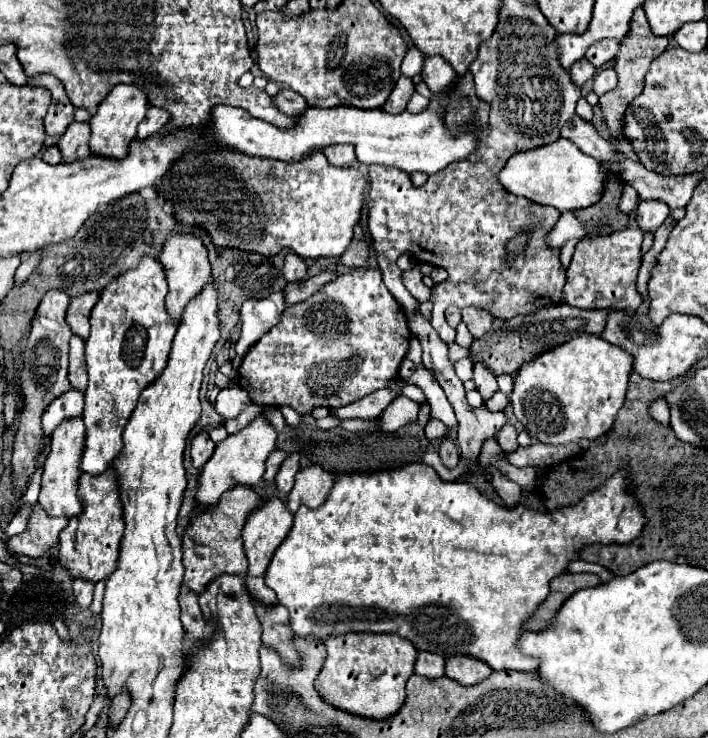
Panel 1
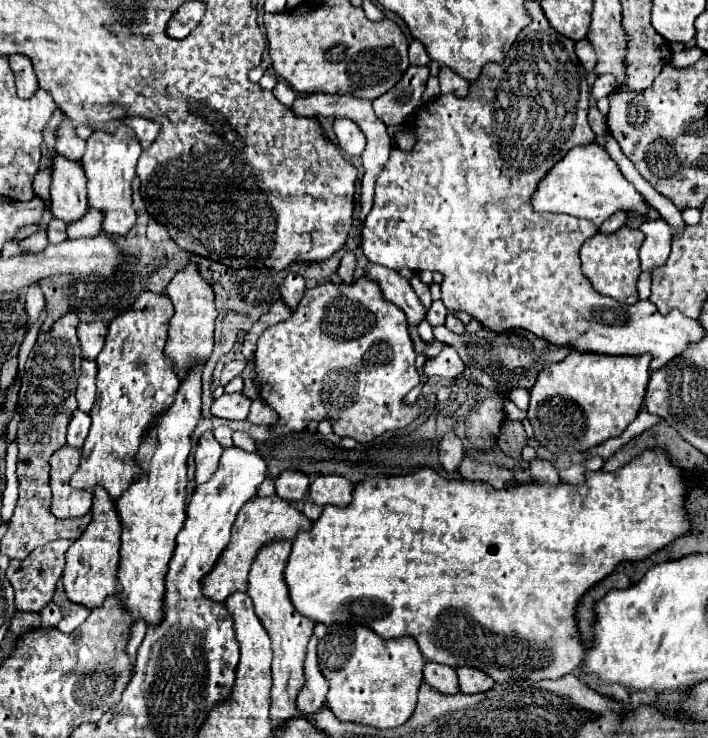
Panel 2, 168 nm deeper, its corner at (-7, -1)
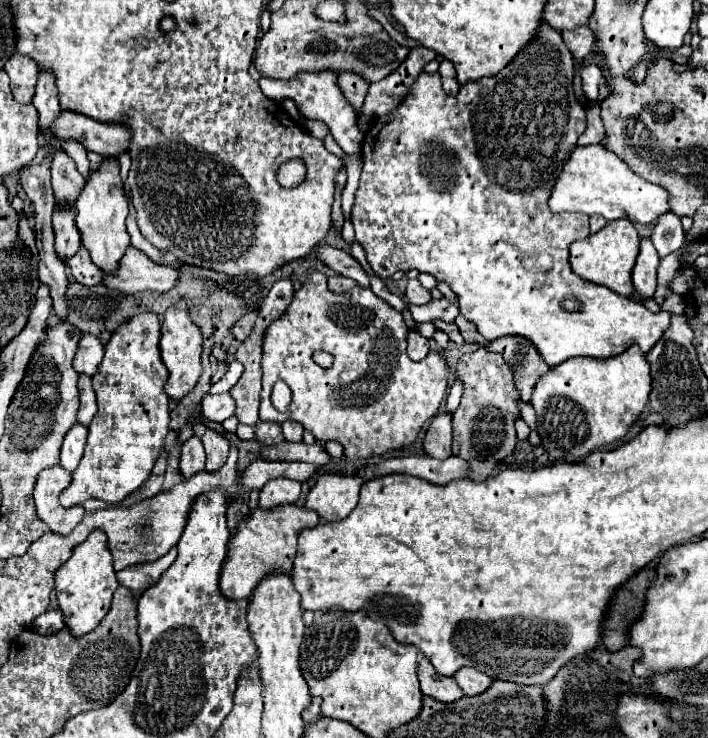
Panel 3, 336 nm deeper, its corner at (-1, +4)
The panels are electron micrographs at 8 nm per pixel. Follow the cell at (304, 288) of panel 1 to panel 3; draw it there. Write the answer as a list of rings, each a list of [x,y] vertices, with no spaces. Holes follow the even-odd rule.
[[[254,310],[254,312],[248,312],[246,316],[242,316],[236,324],[234,324],[234,328],[232,328],[232,334],[236,336],[236,340],[246,340],[248,336],[250,336],[250,332],[252,332],[252,328],[254,328],[254,322],[256,322],[256,318],[258,318],[258,312]]]

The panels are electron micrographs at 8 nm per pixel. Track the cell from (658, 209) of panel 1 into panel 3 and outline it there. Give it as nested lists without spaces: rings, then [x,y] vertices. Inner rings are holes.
[[[650,238],[640,240],[640,254],[634,264],[632,272],[632,282],[636,292],[640,292],[646,298],[652,298],[656,292],[656,270],[660,264],[660,256],[656,248],[652,246]]]

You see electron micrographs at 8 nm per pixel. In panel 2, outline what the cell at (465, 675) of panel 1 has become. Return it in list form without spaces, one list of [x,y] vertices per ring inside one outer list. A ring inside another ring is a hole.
[[[460,667],[458,679],[460,679],[460,691],[468,693],[468,695],[484,693],[484,691],[492,689],[492,685],[494,685],[494,681],[486,673],[482,673],[474,667]]]

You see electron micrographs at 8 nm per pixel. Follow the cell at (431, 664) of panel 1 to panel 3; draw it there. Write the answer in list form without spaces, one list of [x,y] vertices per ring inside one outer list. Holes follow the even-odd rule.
[[[422,658],[418,664],[418,678],[420,678],[422,692],[440,702],[454,702],[462,696],[456,680],[438,674],[426,658]]]

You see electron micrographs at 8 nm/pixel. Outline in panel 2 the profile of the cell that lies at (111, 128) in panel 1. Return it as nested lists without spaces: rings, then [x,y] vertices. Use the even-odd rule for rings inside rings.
[[[120,125],[114,135],[104,131],[90,135],[86,153],[82,157],[88,179],[88,207],[98,209],[104,215],[102,233],[124,237],[136,223],[136,211],[132,209],[132,179],[136,175],[136,163],[140,159],[140,143],[128,125]]]

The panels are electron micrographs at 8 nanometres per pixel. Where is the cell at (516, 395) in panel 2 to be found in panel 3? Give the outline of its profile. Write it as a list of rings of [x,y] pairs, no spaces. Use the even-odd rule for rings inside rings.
[[[518,400],[518,408],[520,408],[520,414],[522,414],[522,418],[524,418],[524,422],[532,428],[532,430],[536,430],[536,412],[534,412],[534,408],[528,404],[528,402],[524,402],[524,400]]]

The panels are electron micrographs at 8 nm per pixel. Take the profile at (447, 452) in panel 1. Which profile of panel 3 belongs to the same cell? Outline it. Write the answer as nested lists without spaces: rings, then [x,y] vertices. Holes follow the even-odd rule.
[[[448,412],[432,418],[424,436],[424,450],[430,458],[436,460],[446,460],[448,456],[452,456],[452,428]]]

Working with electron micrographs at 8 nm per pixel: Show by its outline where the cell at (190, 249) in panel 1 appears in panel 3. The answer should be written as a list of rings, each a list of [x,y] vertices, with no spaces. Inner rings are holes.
[[[180,298],[174,306],[170,306],[164,314],[162,322],[162,338],[160,338],[160,358],[166,364],[170,376],[166,382],[166,394],[170,398],[186,396],[198,382],[202,366],[200,366],[200,352],[202,352],[202,332],[194,324],[188,308],[188,300]]]

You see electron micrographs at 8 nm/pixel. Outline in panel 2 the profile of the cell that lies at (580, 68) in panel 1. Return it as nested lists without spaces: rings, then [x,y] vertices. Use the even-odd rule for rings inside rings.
[[[582,39],[582,41],[576,43],[576,55],[578,55],[578,59],[580,59],[580,63],[584,65],[586,71],[594,69],[594,65],[596,65],[596,53],[594,53],[594,49],[592,49],[592,45],[590,45],[588,39]]]

